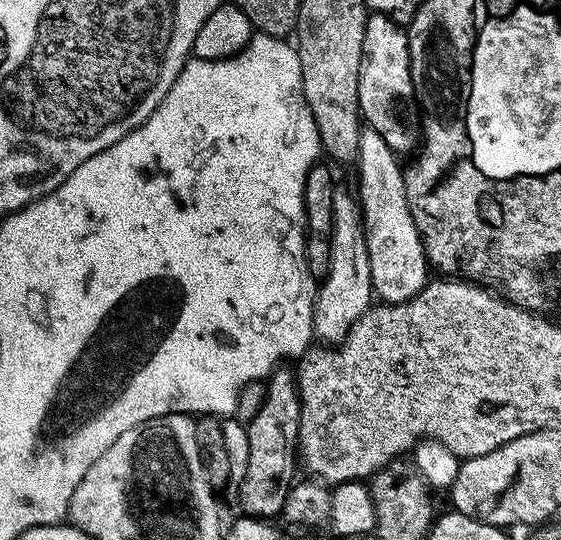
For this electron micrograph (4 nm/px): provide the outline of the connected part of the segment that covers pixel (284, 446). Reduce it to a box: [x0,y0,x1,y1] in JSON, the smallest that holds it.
[240,368,299,520]

